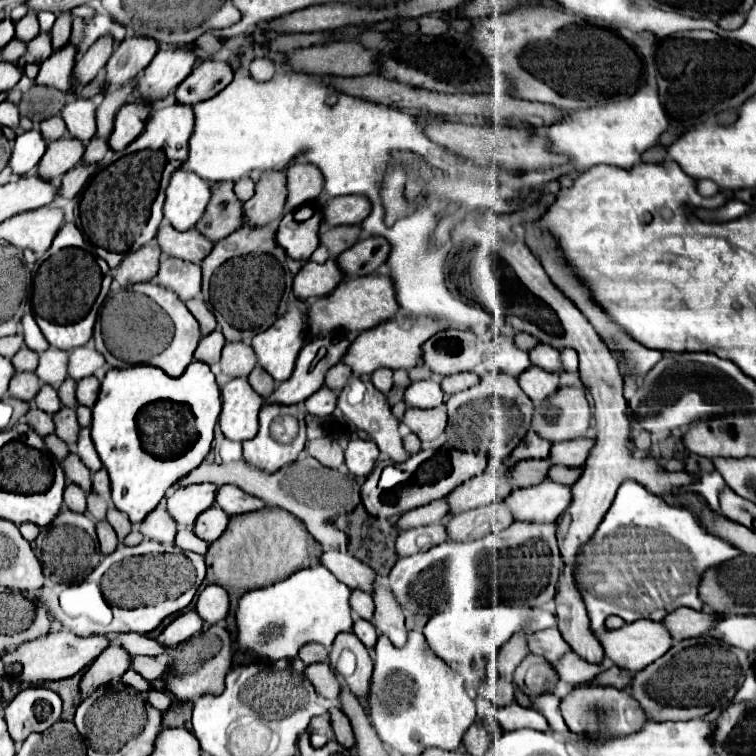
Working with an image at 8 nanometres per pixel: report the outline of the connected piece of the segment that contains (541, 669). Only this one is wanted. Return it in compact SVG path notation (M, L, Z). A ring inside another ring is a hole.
M529 654L515 672L515 684L529 698L555 690L555 670L541 656Z

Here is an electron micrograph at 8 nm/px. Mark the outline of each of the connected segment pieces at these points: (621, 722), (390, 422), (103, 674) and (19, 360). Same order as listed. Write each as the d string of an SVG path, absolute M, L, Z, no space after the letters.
M579 684L575 686L565 698L561 698L561 716L575 734L587 736L625 736L631 732L639 732L647 722L647 716L639 702L631 696L629 690L619 690L611 686L597 686L597 684Z
M367 382L363 402L349 404L347 390L341 390L337 406L345 414L345 418L351 420L359 430L365 430L379 446L379 450L389 454L393 462L405 462L409 458L409 454L401 444L399 420L391 414L387 398L379 390L375 390L371 382Z
M111 644L99 656L99 660L95 660L87 668L87 672L85 672L83 680L81 680L83 698L87 698L95 688L99 688L103 684L109 684L113 678L121 678L123 672L129 670L129 664L131 664L131 654L123 646Z
M21 348L15 356L13 356L13 366L17 372L27 372L27 370L35 370L37 364L39 364L39 354L37 352L31 352L29 348Z

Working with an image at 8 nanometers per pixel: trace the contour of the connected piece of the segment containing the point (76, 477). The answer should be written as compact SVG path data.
M69 454L67 460L61 462L61 466L63 466L63 472L65 472L65 476L67 476L69 482L81 486L85 492L91 492L91 490L93 490L93 488L91 488L91 472L89 472L87 466L79 460L77 454Z

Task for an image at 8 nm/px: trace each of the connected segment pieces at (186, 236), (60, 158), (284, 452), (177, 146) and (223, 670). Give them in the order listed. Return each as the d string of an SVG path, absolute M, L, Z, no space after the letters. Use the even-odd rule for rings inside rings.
M169 224L159 228L157 242L167 256L175 256L187 262L199 264L213 248L213 242L207 240L199 230L187 230L187 232L177 232Z
M63 136L47 144L47 152L39 162L39 176L57 182L67 170L77 166L83 158L85 146L73 136Z
M265 404L259 412L259 432L255 438L243 442L243 458L247 464L259 470L277 472L279 468L297 460L299 452L305 448L305 412L299 406L283 408L283 404ZM291 414L299 420L299 436L291 444L279 444L269 434L269 424L277 416Z
M173 104L173 106L161 108L161 110L151 114L151 118L147 120L145 130L125 150L113 152L113 160L121 158L121 156L127 156L131 152L139 152L139 150L159 150L159 148L165 148L167 158L169 158L167 168L165 168L165 180L167 180L169 174L173 170L177 170L187 160L187 140L189 140L189 136L193 132L193 122L195 122L193 106L189 106L189 104Z
M219 622L215 626L205 626L199 634L189 638L187 642L179 644L171 656L171 668L167 672L167 688L169 696L179 700L195 700L201 694L221 694L225 688L225 676L231 668L233 650L231 650L231 634L227 632L225 624Z

